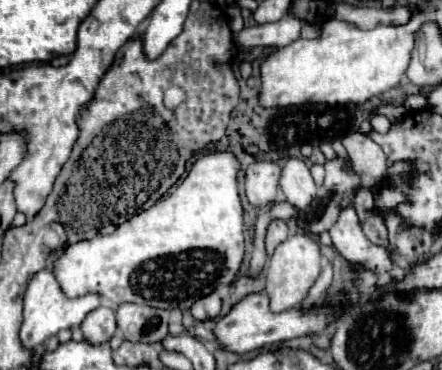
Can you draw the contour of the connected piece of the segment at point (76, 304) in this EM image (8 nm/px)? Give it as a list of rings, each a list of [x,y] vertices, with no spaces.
[[[46,267],[32,277],[32,281],[28,283],[28,289],[24,293],[24,323],[20,329],[20,339],[28,349],[40,347],[46,339],[50,339],[58,331],[80,325],[90,311],[100,307],[100,303],[102,303],[102,299],[96,293],[86,293],[84,297],[66,297],[60,289],[60,283],[54,277],[54,271],[50,267]]]

